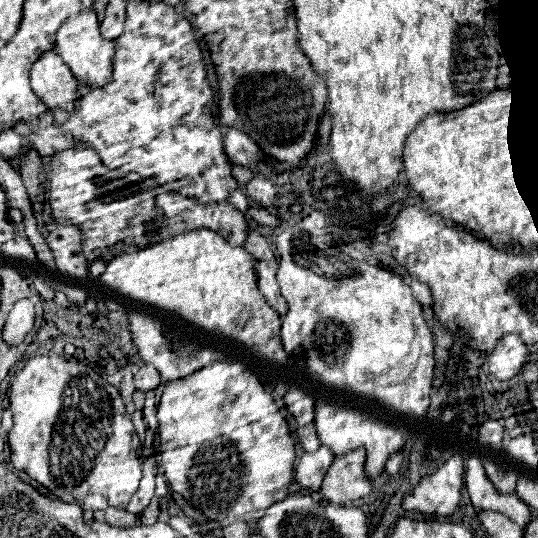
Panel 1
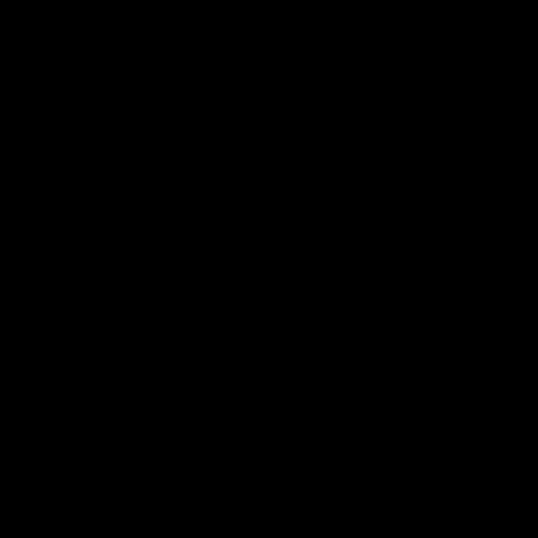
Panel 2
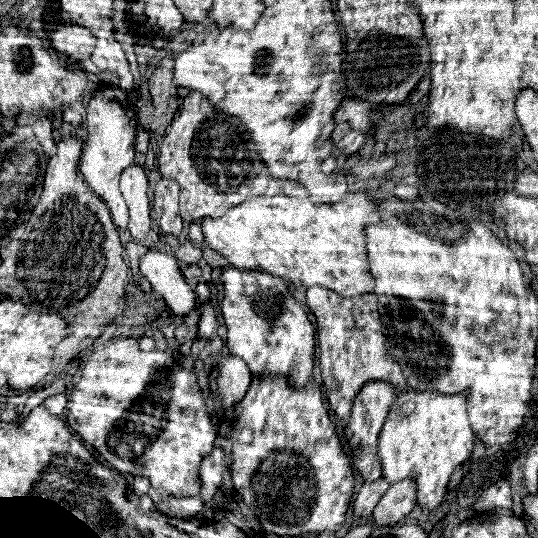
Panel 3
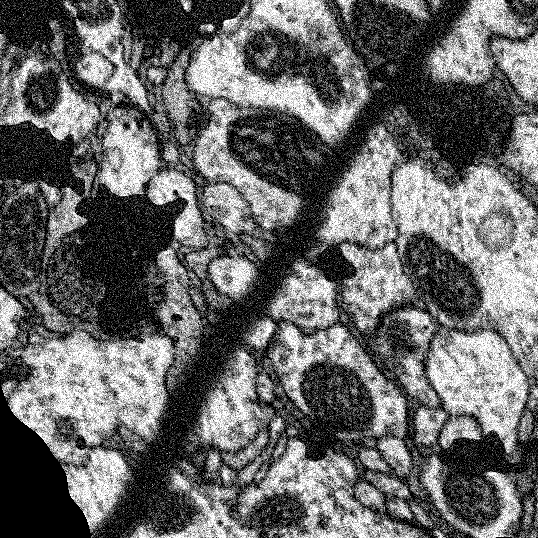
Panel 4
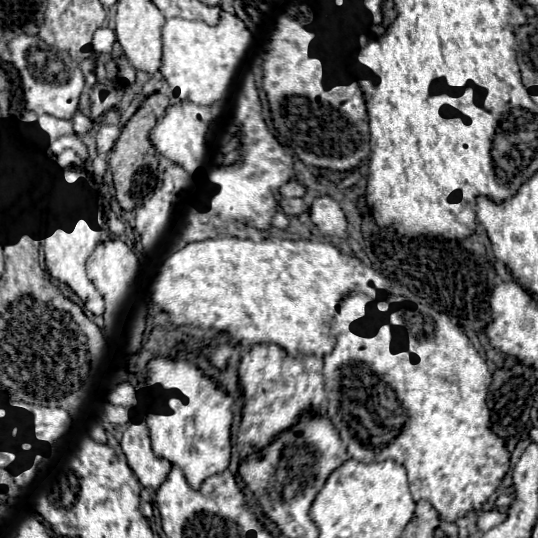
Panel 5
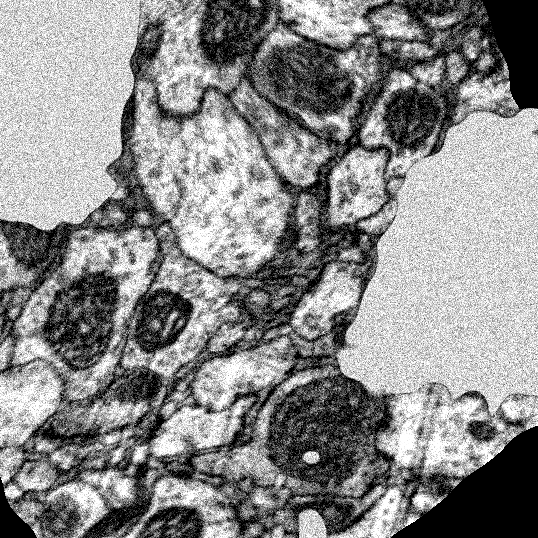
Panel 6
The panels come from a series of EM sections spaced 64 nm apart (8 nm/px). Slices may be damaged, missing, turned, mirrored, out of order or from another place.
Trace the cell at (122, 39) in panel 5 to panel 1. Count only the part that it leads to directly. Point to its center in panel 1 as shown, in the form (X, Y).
(50, 80)

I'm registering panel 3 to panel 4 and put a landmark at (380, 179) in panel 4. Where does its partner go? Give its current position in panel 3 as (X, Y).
(356, 235)

